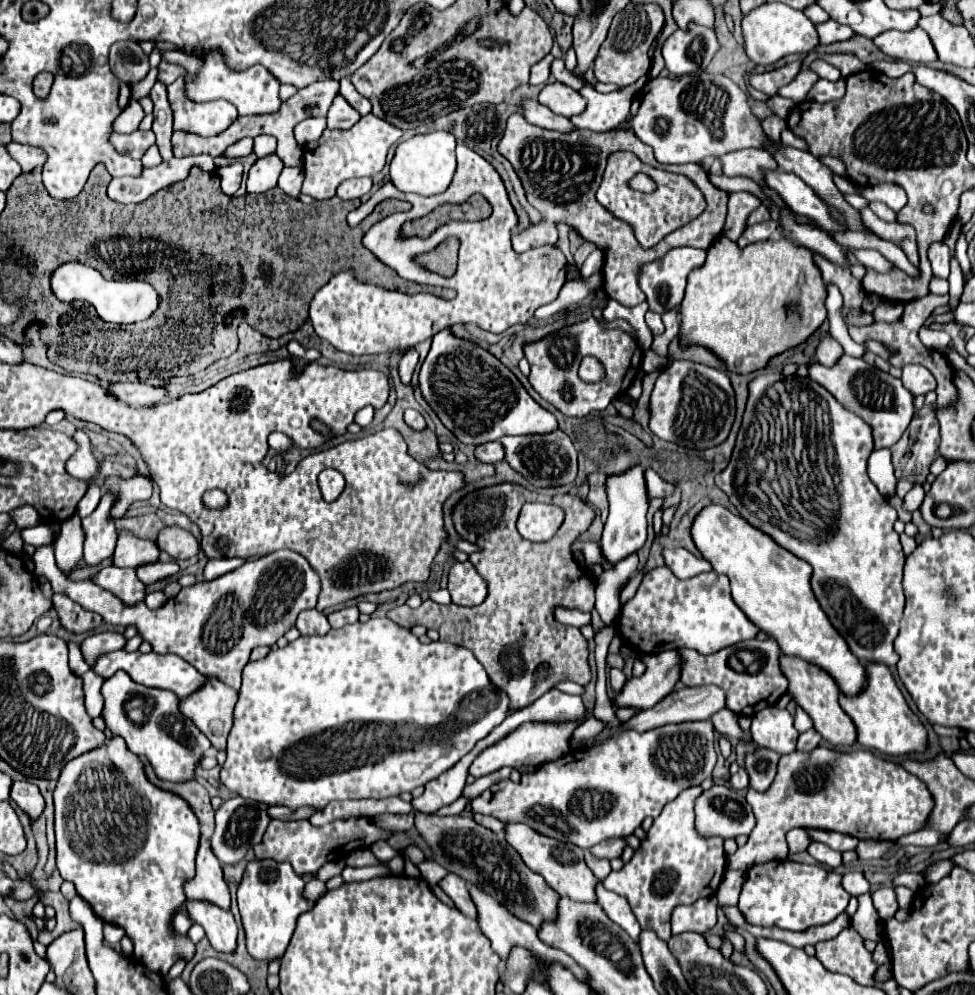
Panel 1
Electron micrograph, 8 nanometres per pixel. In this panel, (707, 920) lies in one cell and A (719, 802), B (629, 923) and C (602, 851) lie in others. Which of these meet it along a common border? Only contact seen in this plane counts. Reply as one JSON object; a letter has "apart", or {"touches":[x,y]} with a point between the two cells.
{"A":"apart","B":"apart","C":"apart"}

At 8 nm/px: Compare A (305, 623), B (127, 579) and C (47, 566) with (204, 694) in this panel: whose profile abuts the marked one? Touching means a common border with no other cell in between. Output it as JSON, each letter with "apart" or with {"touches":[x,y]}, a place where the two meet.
{"A":"apart","B":"apart","C":{"touches":[224,682]}}

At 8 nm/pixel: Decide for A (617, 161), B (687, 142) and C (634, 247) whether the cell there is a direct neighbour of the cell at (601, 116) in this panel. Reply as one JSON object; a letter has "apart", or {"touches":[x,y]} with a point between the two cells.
{"A":"apart","B":{"touches":[636,95]},"C":{"touches":[595,131]}}

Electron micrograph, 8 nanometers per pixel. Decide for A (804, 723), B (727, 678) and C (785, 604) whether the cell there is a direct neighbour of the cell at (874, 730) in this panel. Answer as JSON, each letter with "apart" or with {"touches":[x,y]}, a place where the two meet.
{"A":"apart","B":"apart","C":{"touches":[861,687]}}

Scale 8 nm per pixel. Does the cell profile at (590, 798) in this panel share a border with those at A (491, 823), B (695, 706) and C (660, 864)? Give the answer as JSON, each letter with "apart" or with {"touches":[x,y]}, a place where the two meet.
{"A":{"touches":[491,816]},"B":{"touches":[664,725]},"C":{"touches":[674,798]}}

